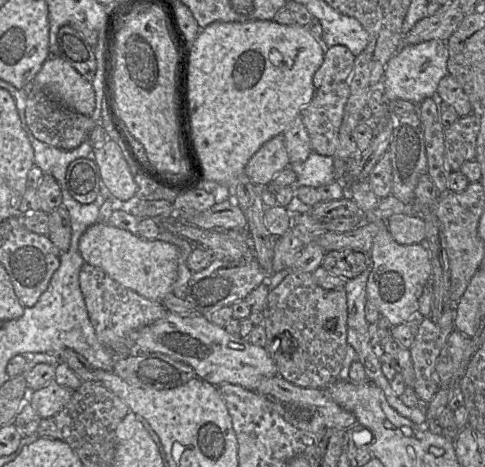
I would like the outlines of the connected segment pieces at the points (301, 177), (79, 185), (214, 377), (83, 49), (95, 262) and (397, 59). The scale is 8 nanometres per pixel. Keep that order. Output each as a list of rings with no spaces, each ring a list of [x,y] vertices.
[[[314,151],[302,163],[293,163],[289,167],[297,174],[294,188],[310,186],[318,188],[335,180],[333,157],[323,156]]]
[[[79,158],[71,162],[66,171],[67,189],[73,199],[81,204],[91,204],[99,199],[101,176],[94,159]]]
[[[168,312],[165,317],[134,333],[134,344],[129,355],[150,353],[161,353],[188,364],[199,378],[215,386],[230,383],[256,391],[261,379],[278,374],[277,367],[265,347],[229,334],[224,327],[210,322],[202,314],[182,317]]]
[[[69,25],[62,26],[57,34],[59,57],[69,63],[87,81],[92,82],[97,61],[94,48],[85,37]]]
[[[97,222],[87,228],[79,240],[79,251],[86,264],[105,272],[121,286],[153,301],[161,301],[173,292],[178,278],[179,249],[163,240],[146,240],[127,230]]]
[[[431,40],[415,45],[403,45],[385,65],[384,95],[389,101],[405,100],[418,105],[426,98],[434,98],[440,80],[448,74],[446,42]]]

